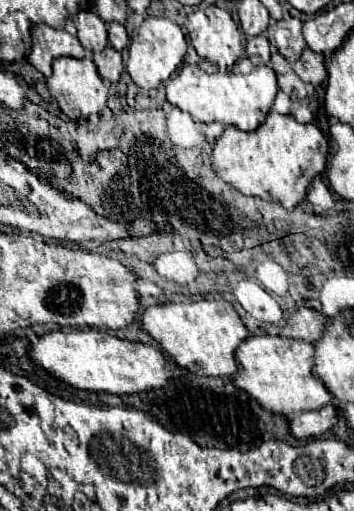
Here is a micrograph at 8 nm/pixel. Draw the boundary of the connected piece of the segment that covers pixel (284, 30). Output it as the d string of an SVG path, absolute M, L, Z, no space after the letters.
M296 17L282 19L282 21L270 21L268 41L276 45L278 53L290 63L298 61L298 57L306 49L306 41L302 37L302 23Z

